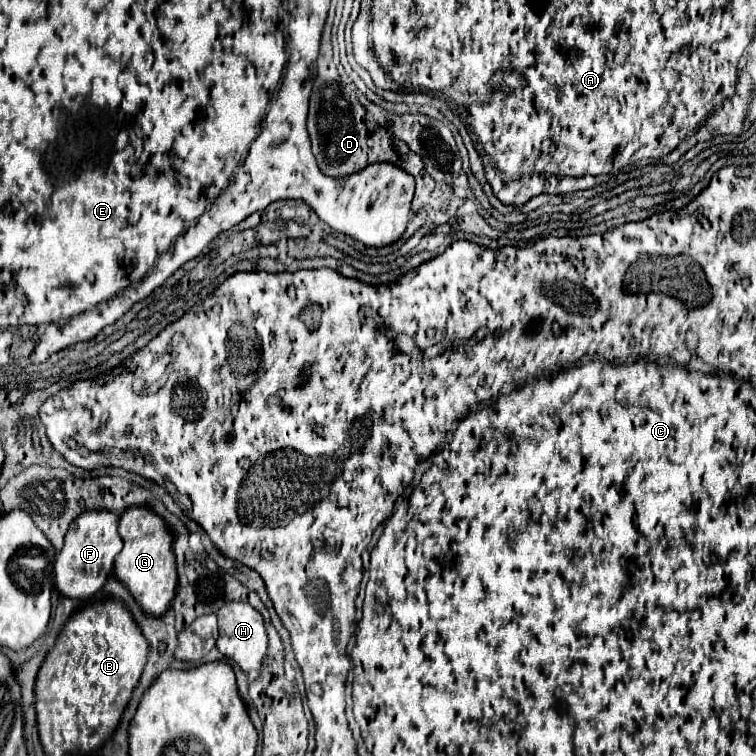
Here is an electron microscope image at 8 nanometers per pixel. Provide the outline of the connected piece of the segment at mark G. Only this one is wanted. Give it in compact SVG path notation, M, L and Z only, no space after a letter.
M131 507L121 515L119 535L125 541L125 547L115 559L113 573L115 577L133 593L141 609L153 617L161 617L171 605L177 589L177 571L175 571L175 553L173 553L173 535L165 521L147 507Z

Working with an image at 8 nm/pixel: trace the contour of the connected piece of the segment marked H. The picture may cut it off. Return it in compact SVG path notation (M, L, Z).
M231 601L229 605L223 605L217 611L217 617L219 617L217 649L223 655L229 655L245 673L259 671L269 649L269 637L265 631L263 615L257 609L253 609L247 601Z

